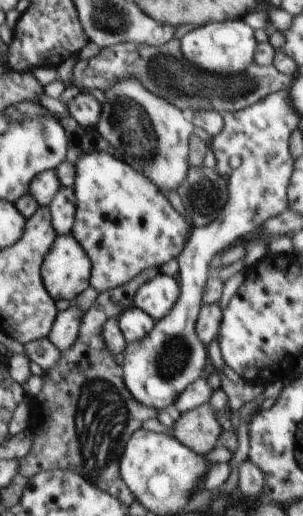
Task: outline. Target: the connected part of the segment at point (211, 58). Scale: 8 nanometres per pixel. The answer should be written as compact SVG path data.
M239 18L225 22L211 22L201 28L193 28L180 39L180 52L195 66L214 74L239 74L254 64L257 40L255 31L247 22Z

